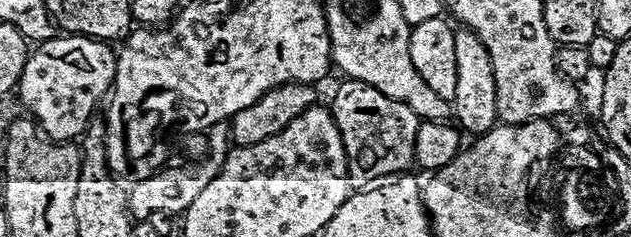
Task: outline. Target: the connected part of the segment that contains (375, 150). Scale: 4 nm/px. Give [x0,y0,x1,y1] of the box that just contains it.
[332,78,418,189]

